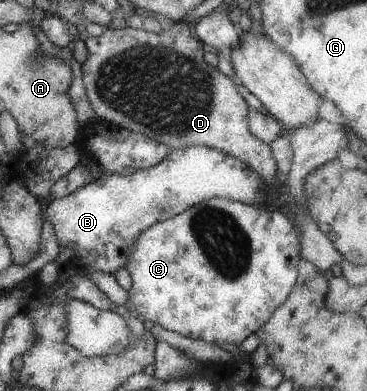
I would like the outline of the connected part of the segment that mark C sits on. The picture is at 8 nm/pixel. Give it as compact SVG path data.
M217 196L203 200L179 215L156 223L138 233L138 236L133 240L132 246L129 248L129 253L126 255L125 265L123 266L132 279L132 286L127 292L128 300L132 303L136 312L138 312L139 318L148 320L166 330L179 333L187 338L206 341L206 343L226 342L238 345L268 321L270 315L287 299L296 282L301 245L298 241L299 236L296 235L294 230L294 225L290 223L290 219L286 215L282 215L280 211L266 211L265 208L226 200Z

